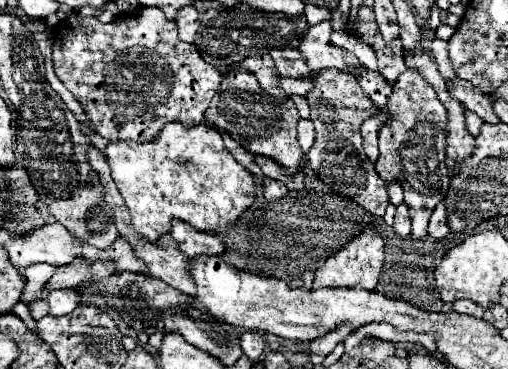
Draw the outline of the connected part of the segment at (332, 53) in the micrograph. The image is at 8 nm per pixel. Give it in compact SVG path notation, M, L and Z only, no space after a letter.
M330 21L312 26L300 42L298 50L308 60L310 68L338 68L342 72L358 76L364 68L354 68L346 64L346 50L329 42L332 31Z

